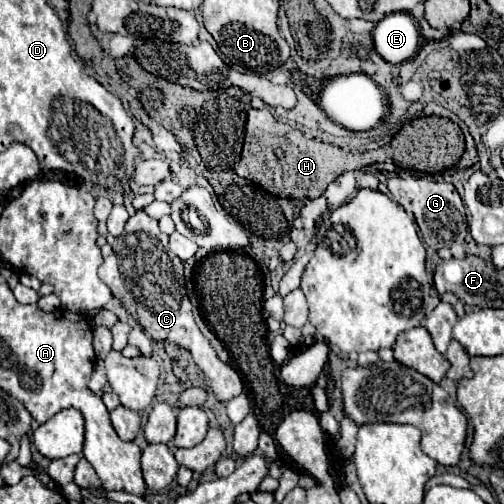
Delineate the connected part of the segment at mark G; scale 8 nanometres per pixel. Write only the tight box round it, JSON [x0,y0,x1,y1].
[388,173,468,249]

